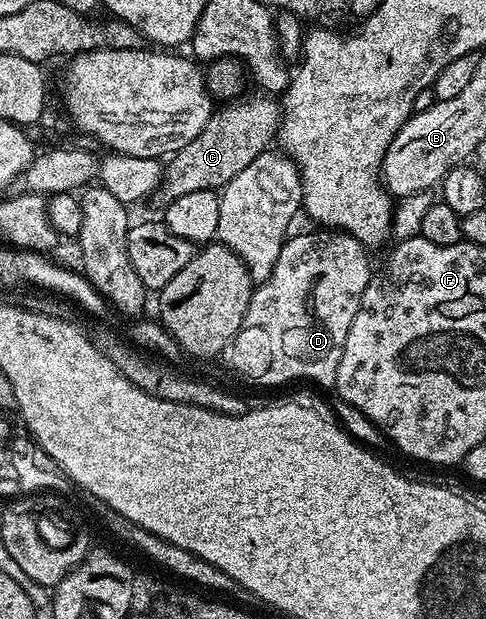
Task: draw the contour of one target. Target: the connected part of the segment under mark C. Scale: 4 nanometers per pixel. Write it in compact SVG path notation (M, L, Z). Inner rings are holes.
M246 96L218 108L211 115L207 127L203 127L187 147L168 158L159 188L160 196L165 196L166 202L179 199L179 195L187 195L190 191L224 189L235 175L239 175L239 171L243 171L243 167L247 167L247 163L251 163L251 159L274 144L277 130L281 128L282 106L278 102L276 105L272 96L257 96L261 97Z

